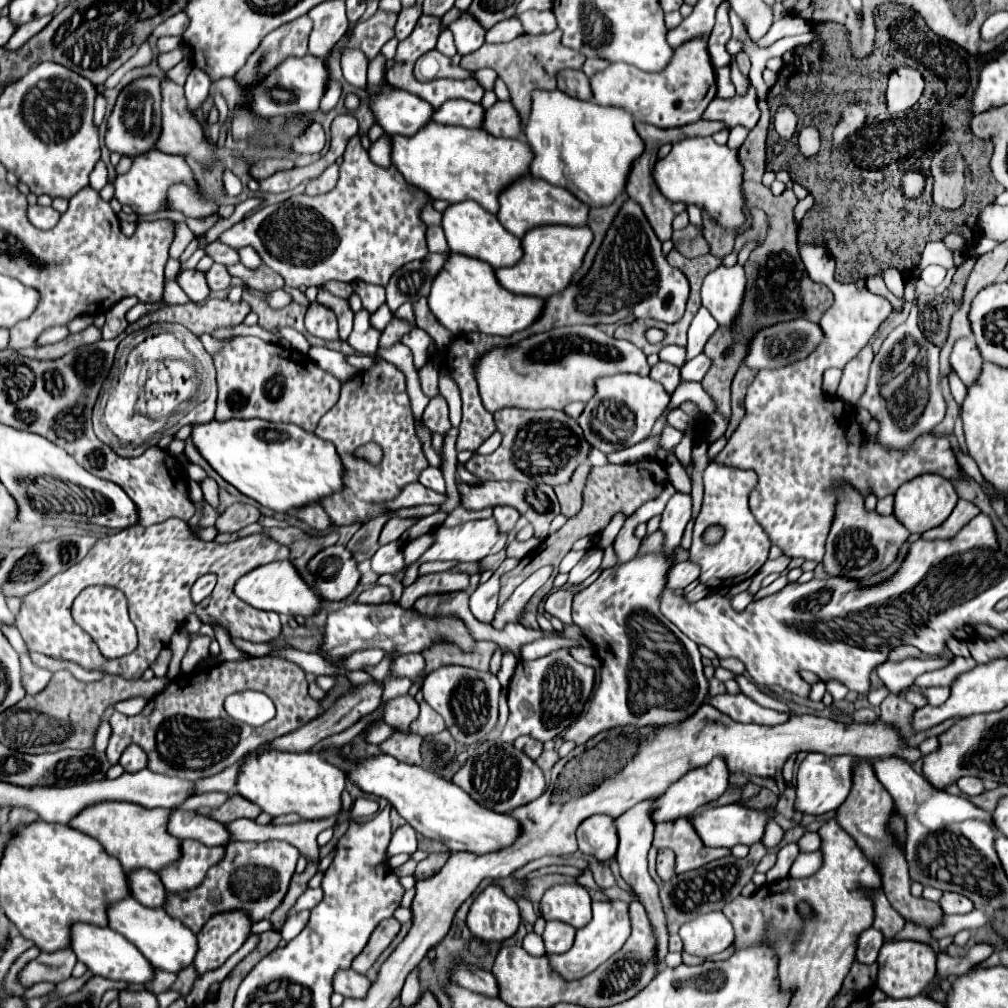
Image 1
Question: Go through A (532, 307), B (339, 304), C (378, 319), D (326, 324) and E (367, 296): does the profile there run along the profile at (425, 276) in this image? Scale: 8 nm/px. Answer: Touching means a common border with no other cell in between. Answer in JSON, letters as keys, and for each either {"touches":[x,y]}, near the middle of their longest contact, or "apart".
{"A":{"touches":[437,274]},"B":"apart","C":{"touches":[389,307]},"D":"apart","E":{"touches":[385,294]}}

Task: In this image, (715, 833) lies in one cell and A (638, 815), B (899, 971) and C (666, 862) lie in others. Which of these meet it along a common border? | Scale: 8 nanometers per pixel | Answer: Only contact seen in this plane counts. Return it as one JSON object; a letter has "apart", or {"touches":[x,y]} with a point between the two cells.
{"A":"apart","B":"apart","C":"apart"}

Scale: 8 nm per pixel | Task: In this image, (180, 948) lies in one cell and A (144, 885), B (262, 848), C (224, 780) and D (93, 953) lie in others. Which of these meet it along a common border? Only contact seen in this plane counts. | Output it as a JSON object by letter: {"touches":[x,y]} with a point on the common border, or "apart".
{"A":{"touches":[145,905]},"B":{"touches":[179,921]},"C":"apart","D":{"touches":[133,945]}}

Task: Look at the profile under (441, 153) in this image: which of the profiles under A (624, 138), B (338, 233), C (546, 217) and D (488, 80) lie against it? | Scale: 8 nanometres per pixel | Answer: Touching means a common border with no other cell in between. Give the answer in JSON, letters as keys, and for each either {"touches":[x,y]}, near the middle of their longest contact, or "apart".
{"A":{"touches":[532,153]},"B":{"touches":[411,183]},"C":{"touches":[505,189]},"D":"apart"}

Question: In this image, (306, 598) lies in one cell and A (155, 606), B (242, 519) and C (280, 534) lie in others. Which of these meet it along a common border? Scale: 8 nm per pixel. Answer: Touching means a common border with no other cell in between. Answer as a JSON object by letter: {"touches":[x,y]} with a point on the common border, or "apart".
{"A":{"touches":[246,601]},"B":"apart","C":{"touches":[300,574]}}

